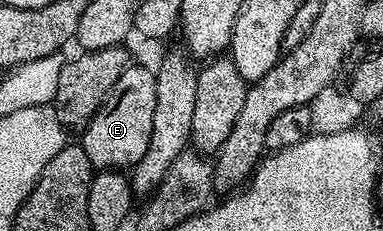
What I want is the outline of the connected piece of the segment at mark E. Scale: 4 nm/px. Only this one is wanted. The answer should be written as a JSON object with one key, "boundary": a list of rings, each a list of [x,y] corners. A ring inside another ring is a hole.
{"boundary":[[[130,64],[112,93],[98,108],[88,125],[83,127],[82,145],[90,164],[97,170],[127,171],[136,165],[150,145],[150,128],[154,128],[154,104],[156,103],[156,76],[144,66]]]}

